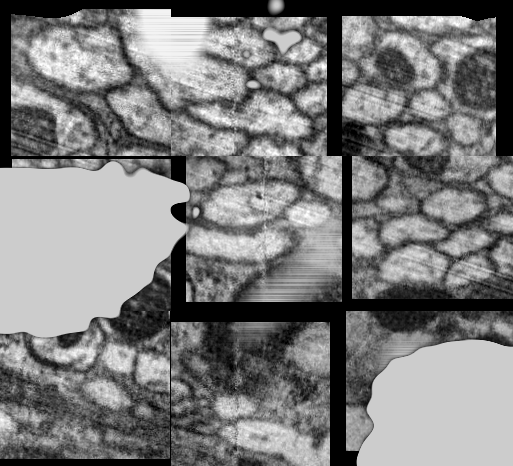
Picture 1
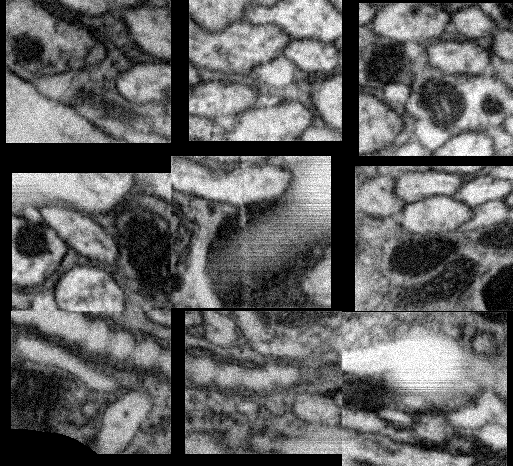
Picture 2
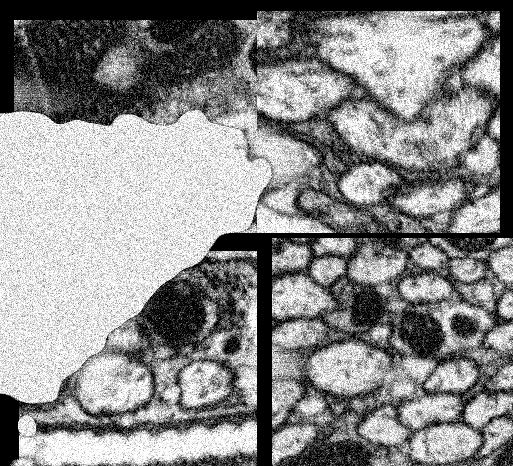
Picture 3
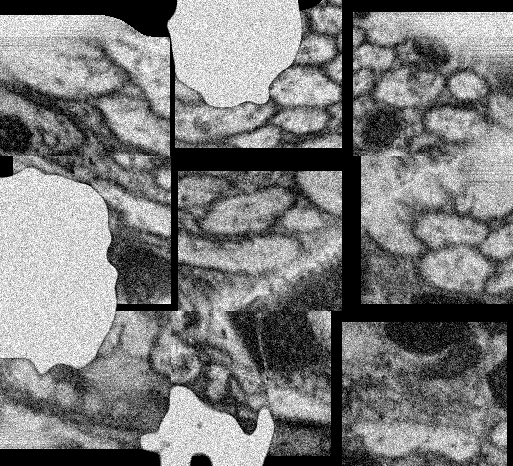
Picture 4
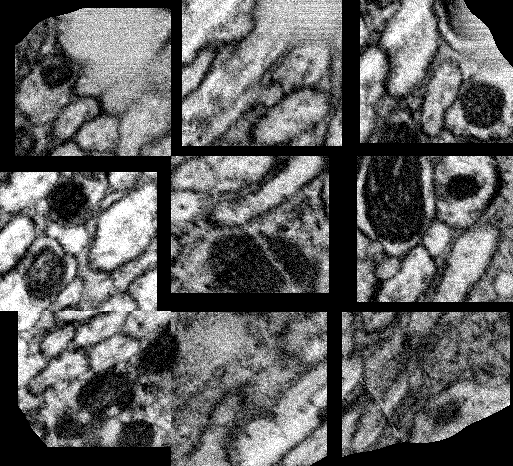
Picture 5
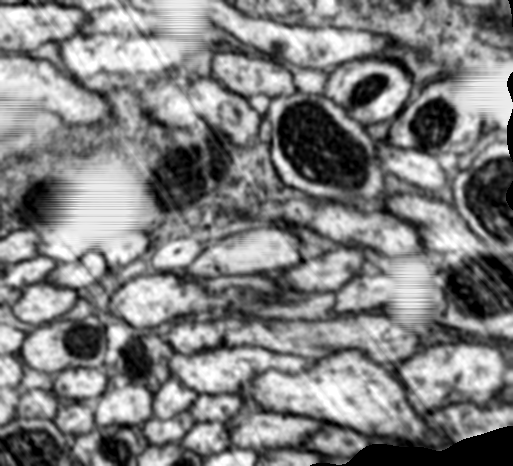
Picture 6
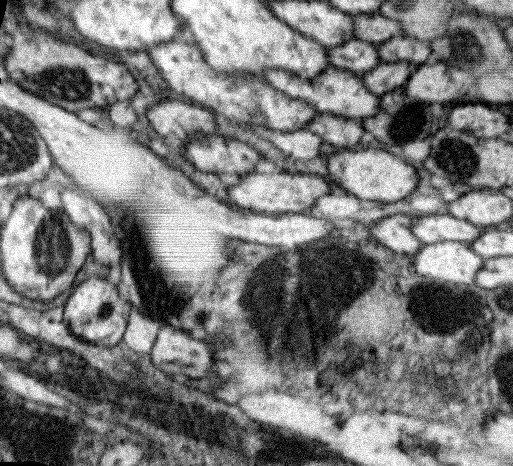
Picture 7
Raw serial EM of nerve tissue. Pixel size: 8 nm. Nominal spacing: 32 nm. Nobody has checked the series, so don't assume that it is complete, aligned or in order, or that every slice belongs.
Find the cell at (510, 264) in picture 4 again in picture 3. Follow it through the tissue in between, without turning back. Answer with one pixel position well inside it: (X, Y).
(500, 432)

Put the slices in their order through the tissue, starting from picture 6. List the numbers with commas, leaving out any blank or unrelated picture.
6, 5, 1, 7, 4, 2, 3

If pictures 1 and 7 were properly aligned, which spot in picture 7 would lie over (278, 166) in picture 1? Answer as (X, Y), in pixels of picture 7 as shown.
(304, 162)

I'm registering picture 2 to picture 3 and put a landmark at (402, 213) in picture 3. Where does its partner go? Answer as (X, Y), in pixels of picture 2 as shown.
(194, 111)

